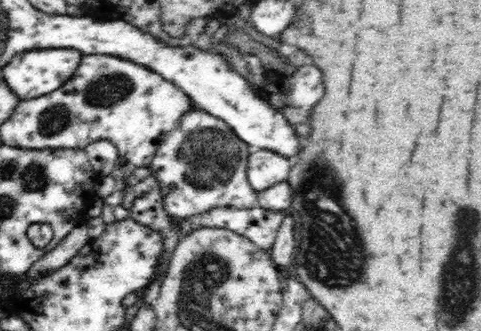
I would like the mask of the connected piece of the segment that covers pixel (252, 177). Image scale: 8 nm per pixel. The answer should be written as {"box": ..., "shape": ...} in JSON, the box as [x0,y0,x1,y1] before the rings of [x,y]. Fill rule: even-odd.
{"box":[247,150,295,192],"shape":[[[251,150],[247,166],[247,179],[256,192],[266,190],[281,182],[287,182],[295,159],[275,151]]]}

